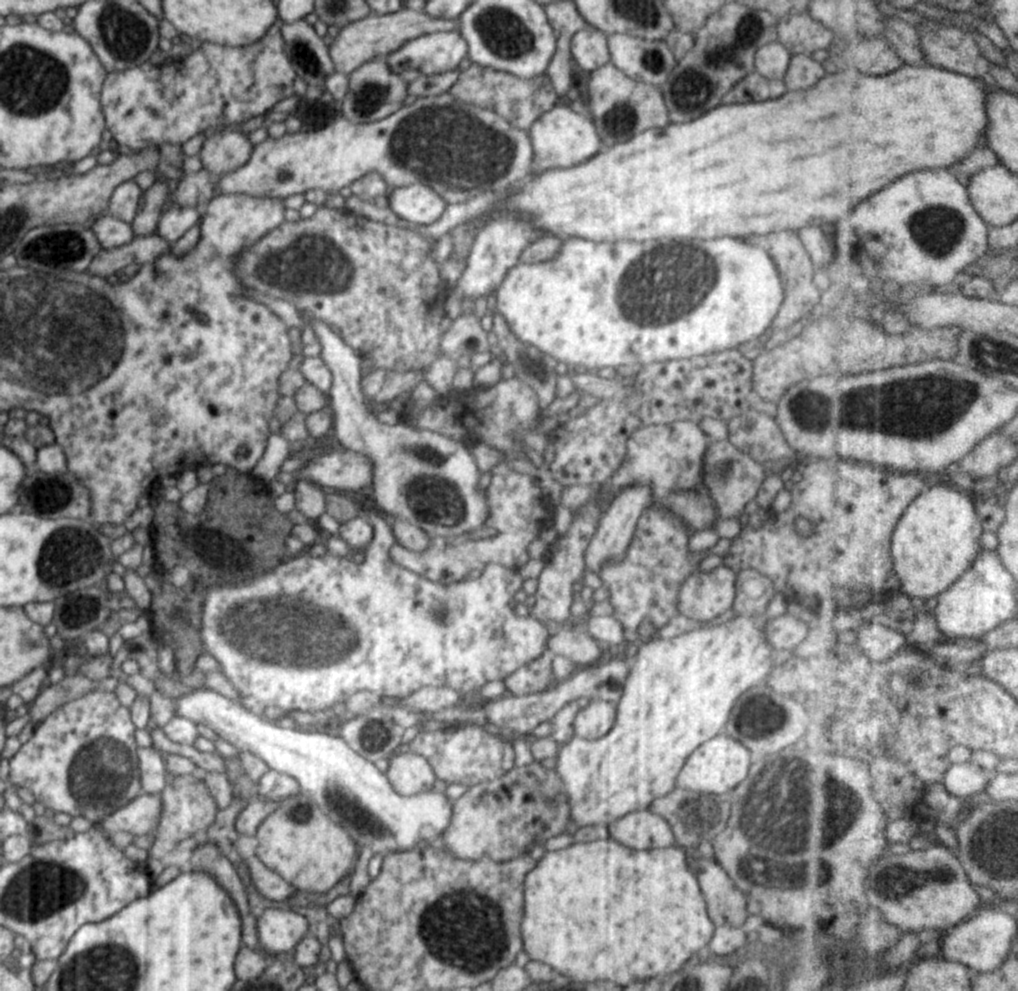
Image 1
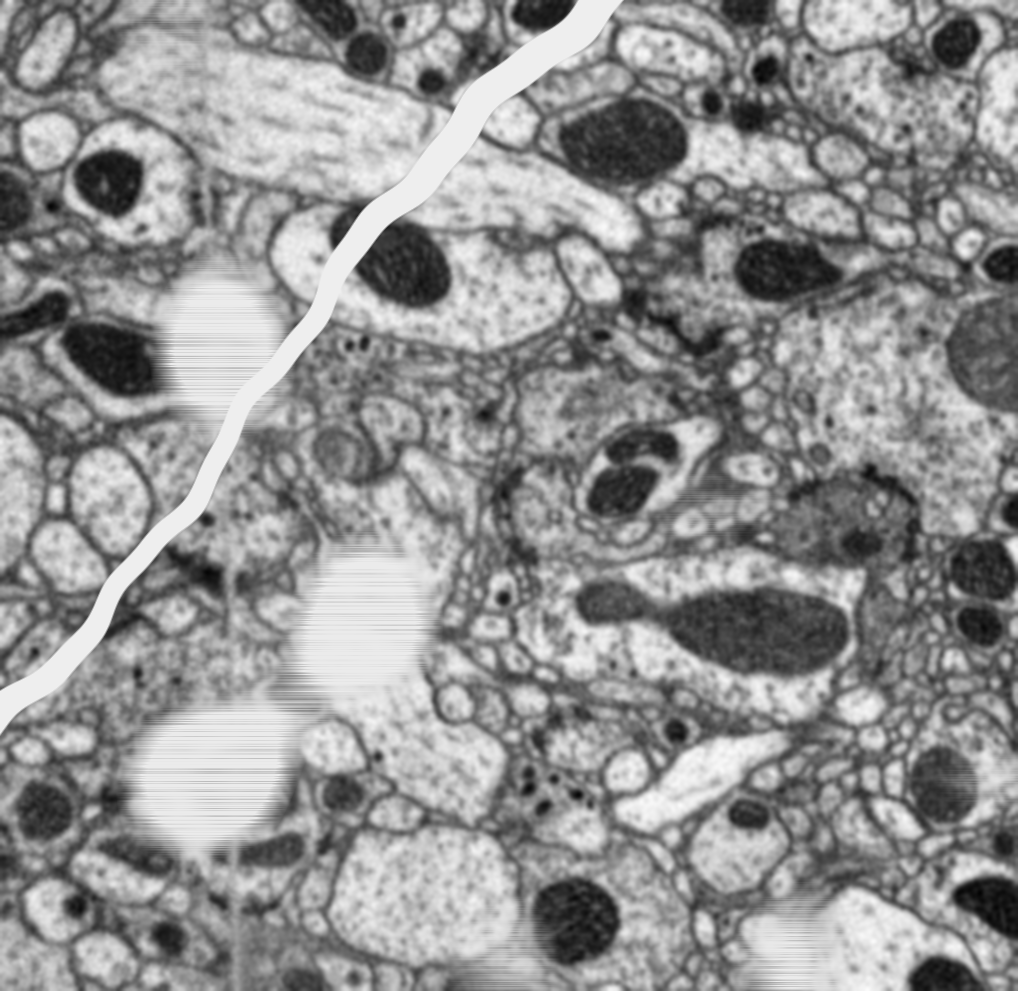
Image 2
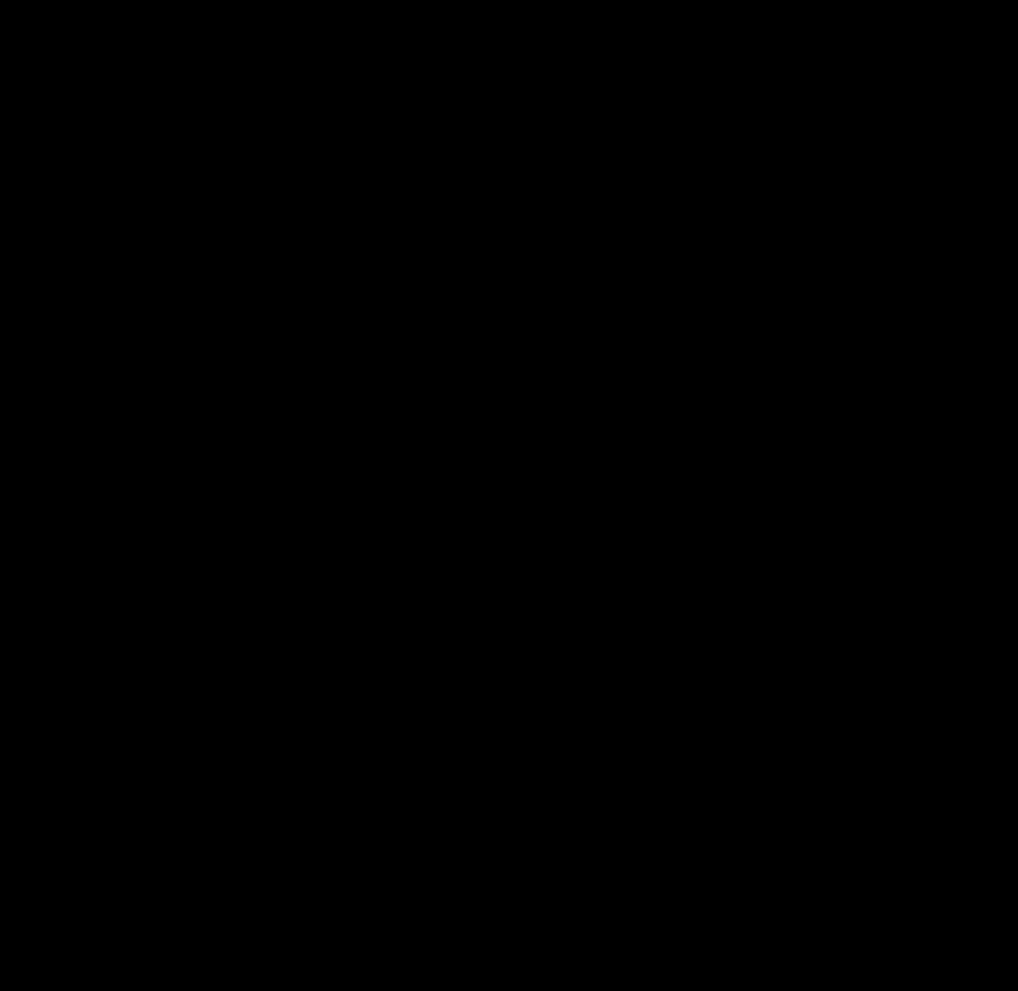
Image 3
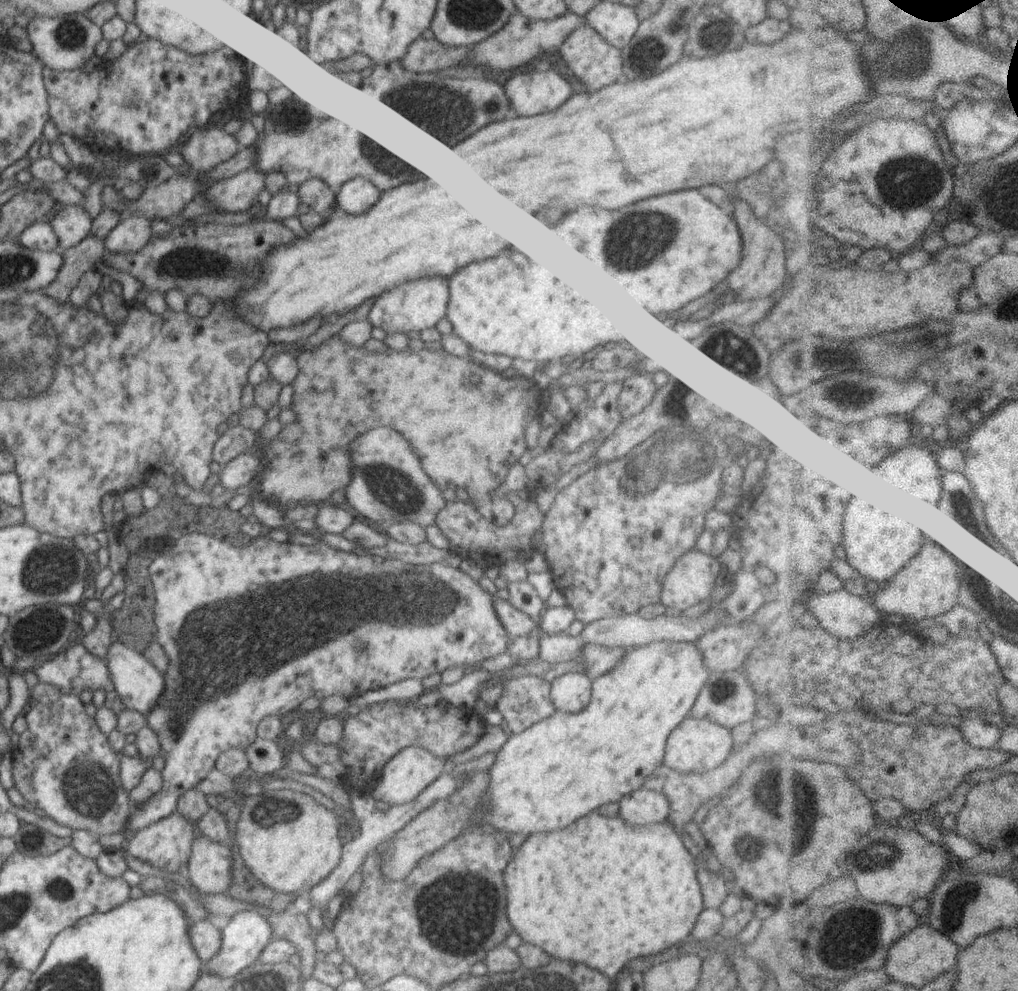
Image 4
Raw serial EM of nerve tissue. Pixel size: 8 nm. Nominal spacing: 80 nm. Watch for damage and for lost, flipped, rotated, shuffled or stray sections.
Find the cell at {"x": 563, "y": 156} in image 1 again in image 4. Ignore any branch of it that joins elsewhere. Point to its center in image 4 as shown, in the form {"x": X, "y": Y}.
{"x": 532, "y": 93}

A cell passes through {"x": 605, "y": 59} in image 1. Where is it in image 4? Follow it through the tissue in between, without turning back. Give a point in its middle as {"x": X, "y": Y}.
{"x": 537, "y": 2}

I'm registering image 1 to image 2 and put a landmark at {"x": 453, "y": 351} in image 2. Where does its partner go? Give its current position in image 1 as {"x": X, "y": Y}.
{"x": 611, "y": 366}

